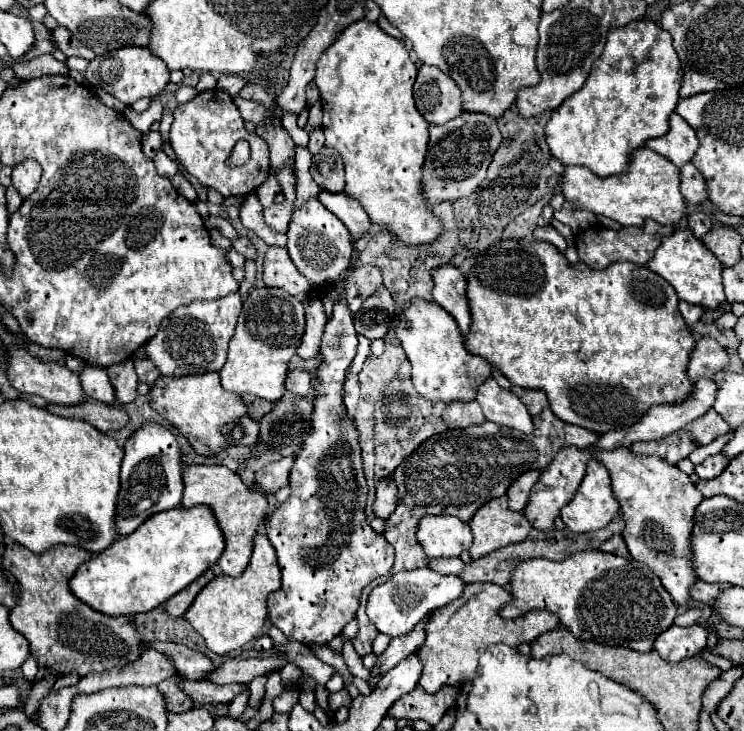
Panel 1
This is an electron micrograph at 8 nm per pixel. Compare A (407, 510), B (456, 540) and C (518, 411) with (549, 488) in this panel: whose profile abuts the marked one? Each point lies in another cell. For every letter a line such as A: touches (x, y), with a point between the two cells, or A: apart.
A: touches (564, 448)
B: apart
C: apart

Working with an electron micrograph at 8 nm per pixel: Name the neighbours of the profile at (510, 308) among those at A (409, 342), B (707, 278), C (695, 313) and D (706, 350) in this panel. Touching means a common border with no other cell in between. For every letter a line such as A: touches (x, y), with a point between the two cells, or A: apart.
A: touches (476, 355)
B: touches (665, 280)
C: touches (681, 314)
D: touches (688, 362)

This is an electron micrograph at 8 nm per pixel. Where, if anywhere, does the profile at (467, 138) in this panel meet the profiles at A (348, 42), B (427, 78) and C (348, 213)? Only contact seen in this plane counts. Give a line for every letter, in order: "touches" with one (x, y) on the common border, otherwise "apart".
A: touches (422, 166)
B: touches (447, 121)
C: apart

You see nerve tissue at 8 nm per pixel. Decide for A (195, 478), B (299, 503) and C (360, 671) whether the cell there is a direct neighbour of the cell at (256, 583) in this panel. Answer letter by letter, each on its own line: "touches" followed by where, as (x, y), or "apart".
A: touches (248, 560)
B: touches (278, 567)
C: apart

